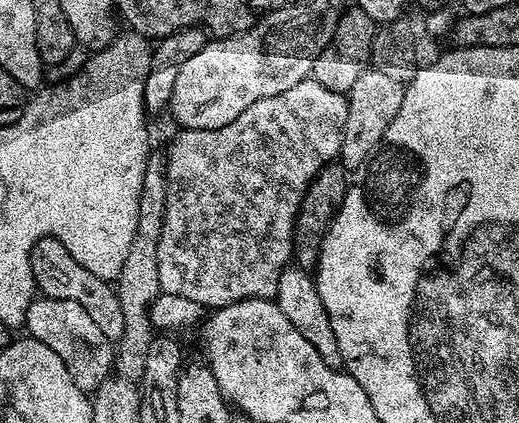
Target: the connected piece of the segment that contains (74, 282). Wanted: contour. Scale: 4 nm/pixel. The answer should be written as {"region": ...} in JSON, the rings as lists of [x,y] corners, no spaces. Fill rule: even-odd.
{"region":[[[45,237],[36,242],[32,249],[32,272],[36,278],[39,294],[45,299],[69,299],[78,301],[82,309],[94,320],[94,325],[102,329],[108,339],[119,341],[124,332],[122,305],[118,301],[113,284],[102,277],[94,277],[86,265],[78,265],[74,257],[62,245],[62,241]]]}

